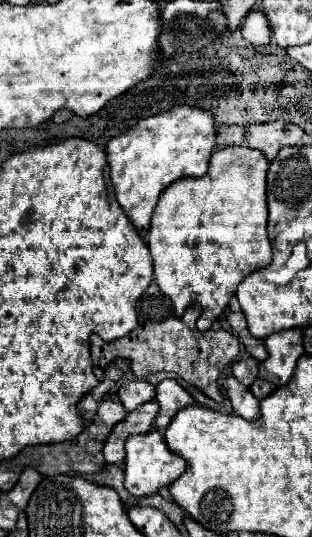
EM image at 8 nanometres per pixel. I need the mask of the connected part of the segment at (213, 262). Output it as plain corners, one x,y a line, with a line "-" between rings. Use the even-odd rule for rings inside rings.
218,148
210,156
206,176
176,180
154,208
146,244
152,254
156,284
170,296
178,318
188,306
200,306
200,332
206,332
224,312
238,284
250,272
272,262
266,234
266,172
268,160
260,150

